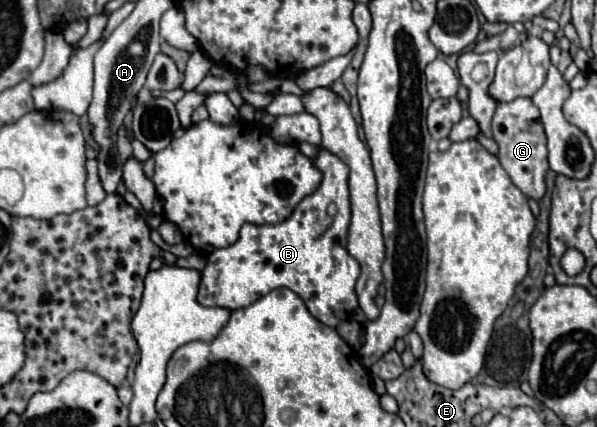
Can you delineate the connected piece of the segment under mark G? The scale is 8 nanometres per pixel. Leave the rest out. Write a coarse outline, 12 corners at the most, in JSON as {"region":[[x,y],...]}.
{"region":[[532,99],[498,103],[492,135],[512,183],[540,199],[546,131]]}

